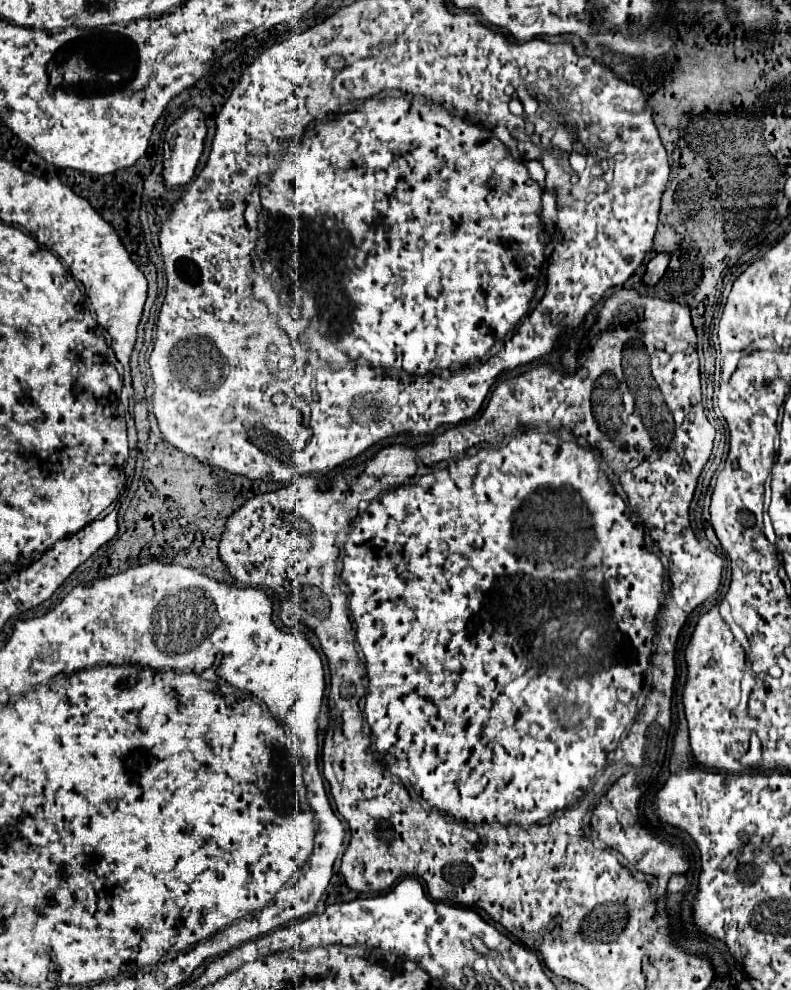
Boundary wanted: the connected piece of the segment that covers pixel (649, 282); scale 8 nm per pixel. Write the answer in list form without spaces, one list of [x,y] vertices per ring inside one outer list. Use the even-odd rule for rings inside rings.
[[[656,254],[650,262],[648,262],[648,268],[646,268],[646,274],[642,278],[642,282],[646,286],[654,286],[666,272],[668,268],[668,254]]]

